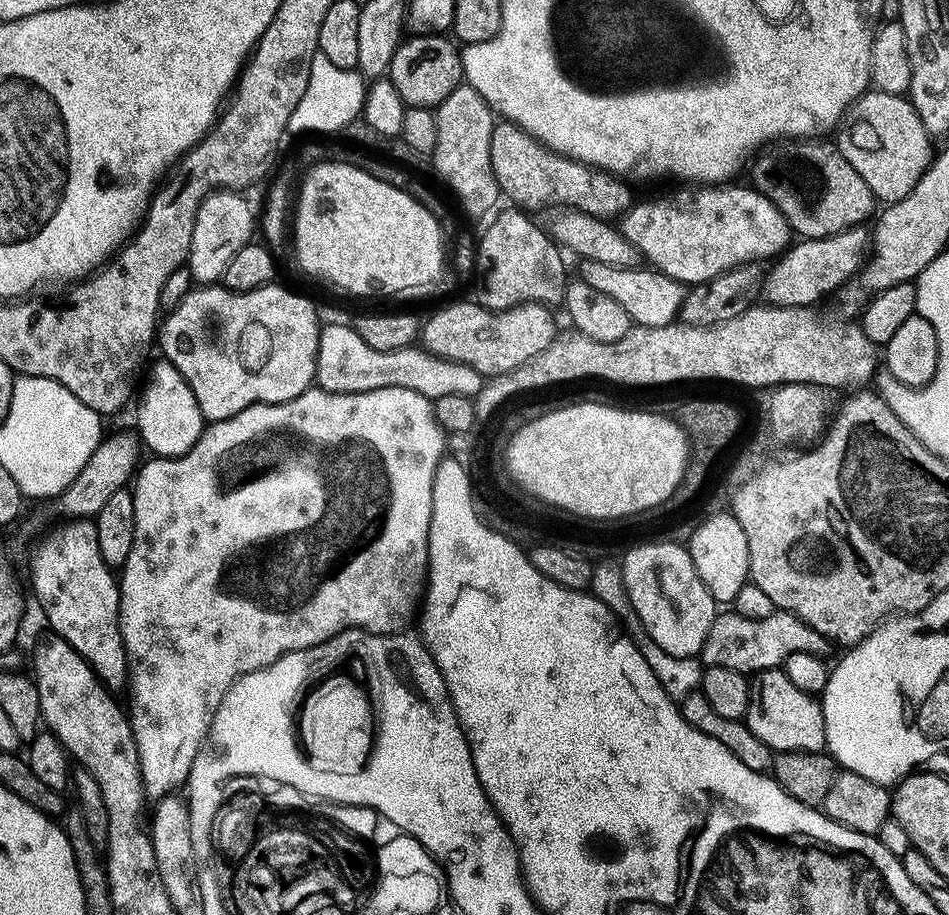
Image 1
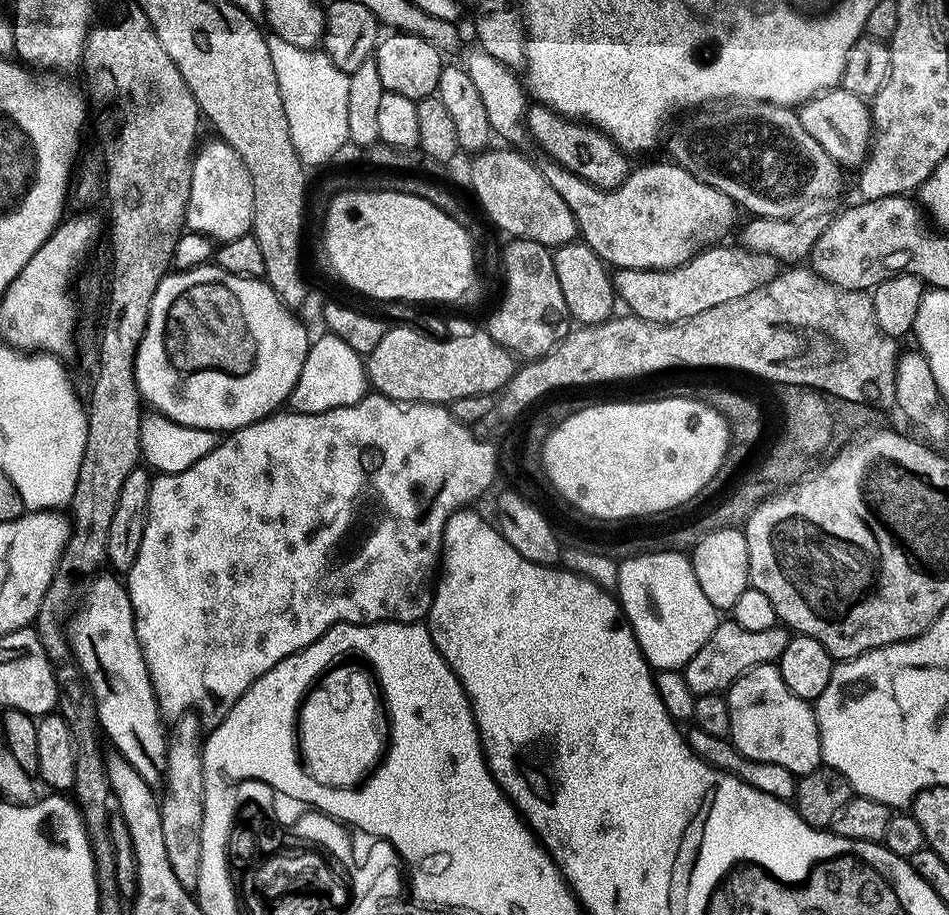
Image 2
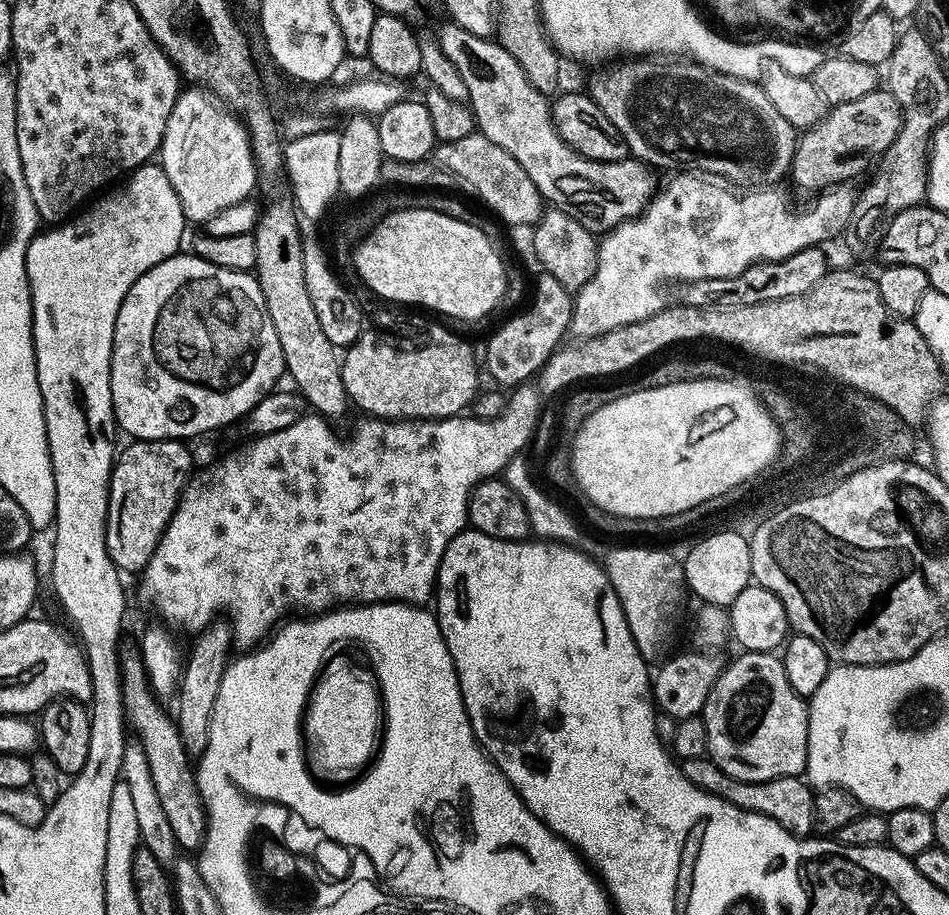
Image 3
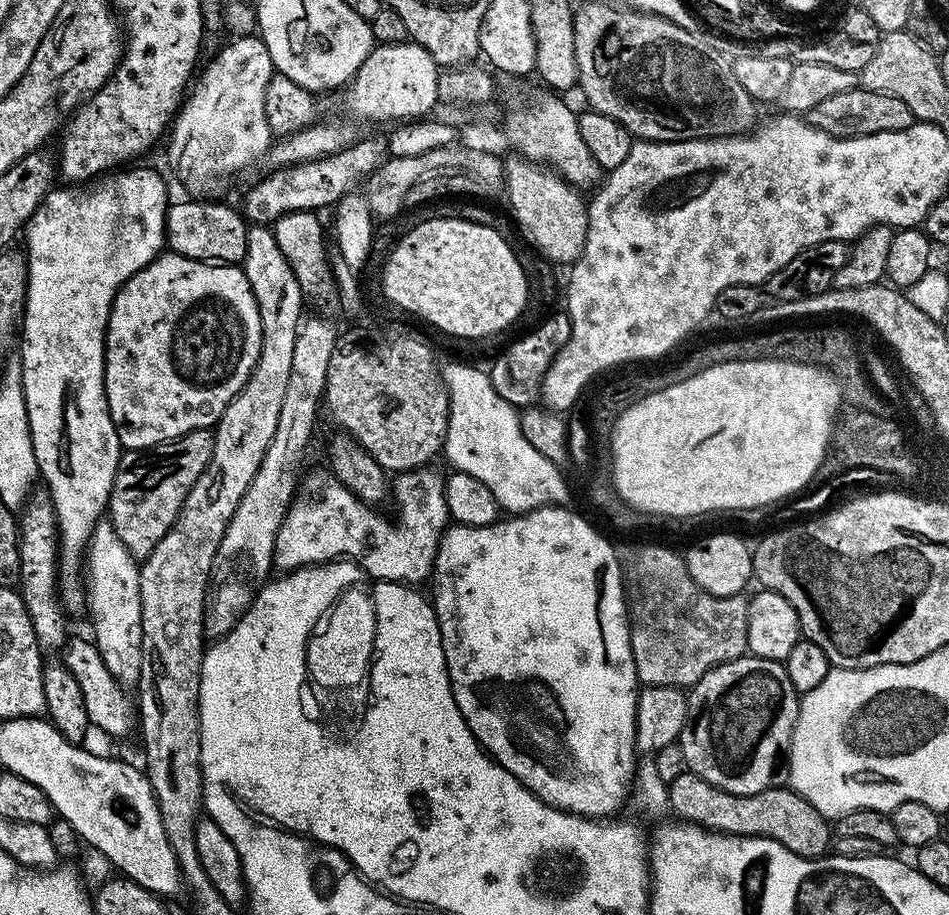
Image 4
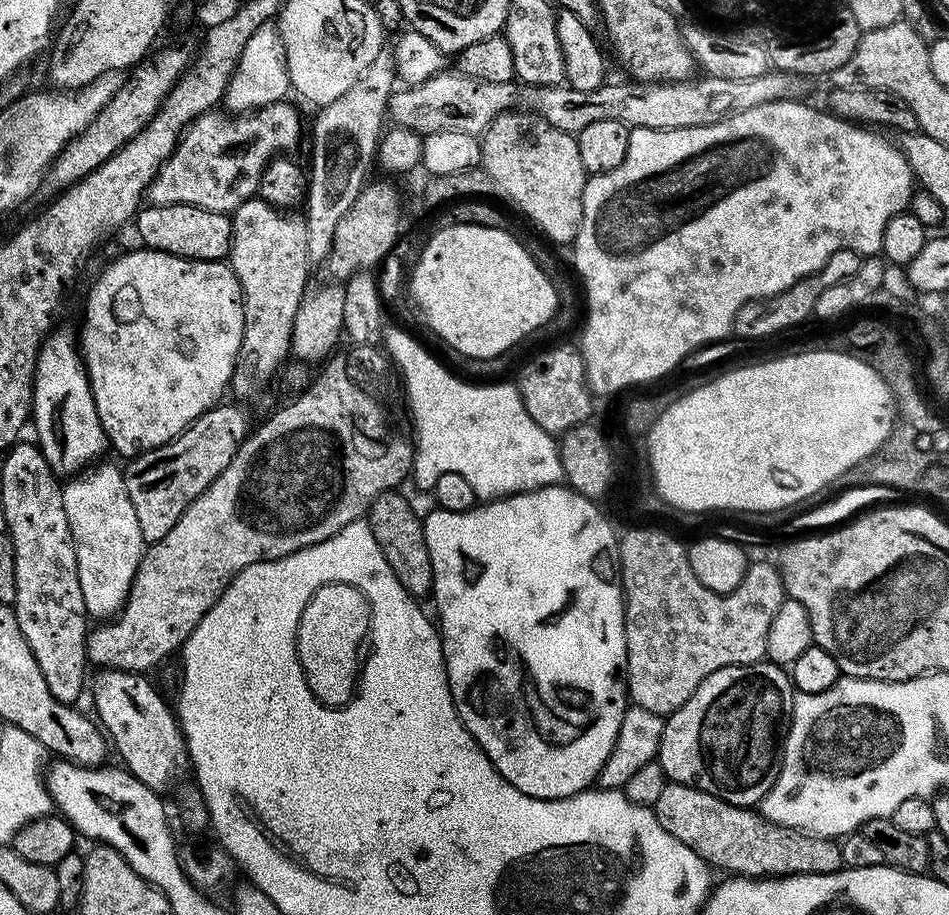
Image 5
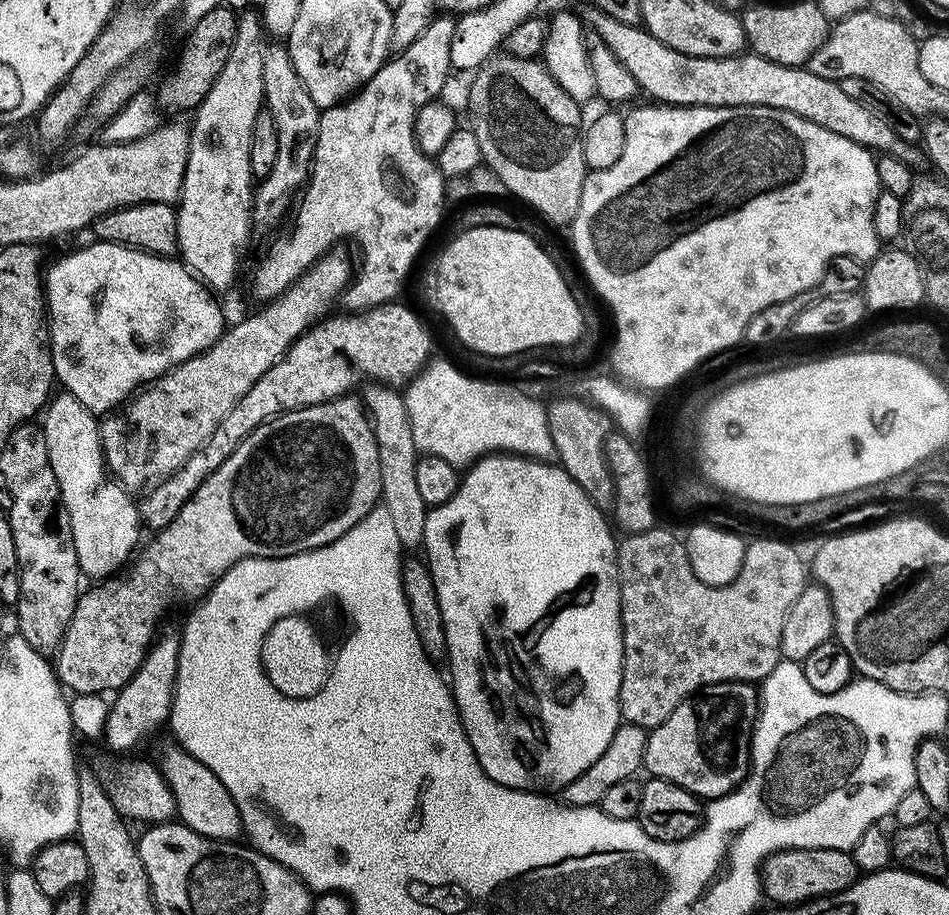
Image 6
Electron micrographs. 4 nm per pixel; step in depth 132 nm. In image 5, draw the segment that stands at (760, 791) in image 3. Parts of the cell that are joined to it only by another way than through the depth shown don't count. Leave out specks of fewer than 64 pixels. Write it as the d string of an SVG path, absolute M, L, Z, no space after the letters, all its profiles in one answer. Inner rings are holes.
M669 783L666 790L658 797L654 811L662 830L666 834L674 834L682 846L694 850L713 869L725 868L725 873L753 878L771 878L774 876L801 876L802 874L830 874L839 872L845 867L844 852L839 848L835 839L827 836L811 836L808 832L799 832L796 828L787 828L775 824L760 815L752 808L739 808L727 804L714 794L706 794L706 790L698 790L694 786Z

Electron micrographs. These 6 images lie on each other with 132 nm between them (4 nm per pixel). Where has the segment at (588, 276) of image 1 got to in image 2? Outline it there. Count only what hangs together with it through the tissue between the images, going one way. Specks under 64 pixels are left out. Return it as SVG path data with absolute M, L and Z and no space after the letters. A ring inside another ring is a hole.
M708 246L703 250L697 251L696 255L688 261L687 264L680 264L676 268L618 268L611 273L612 287L615 295L625 304L627 311L631 315L642 318L646 322L658 322L659 324L673 324L679 320L685 320L686 318L694 318L694 314L702 314L702 310L711 310L713 306L722 306L722 302L734 302L734 298L742 298L746 294L750 294L756 288L763 288L765 284L769 284L773 276L777 275L778 265L776 261L770 259L768 256L763 256L758 252L751 250L745 250L743 247L737 246L737 248L716 248L720 246Z

